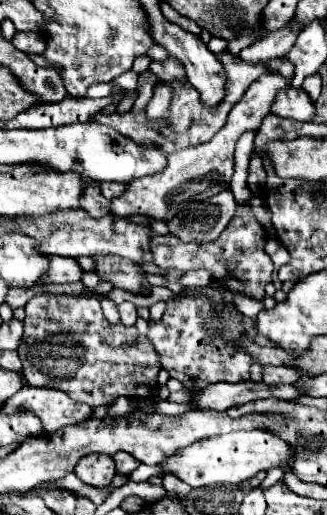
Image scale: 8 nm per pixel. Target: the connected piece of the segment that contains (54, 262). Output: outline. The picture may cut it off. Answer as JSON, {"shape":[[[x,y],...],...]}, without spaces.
{"shape":[[[46,255],[50,261],[50,269],[44,277],[40,277],[38,285],[46,283],[74,283],[82,277],[82,267],[72,257],[60,257],[60,255]]]}

